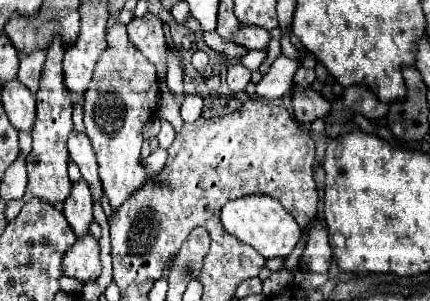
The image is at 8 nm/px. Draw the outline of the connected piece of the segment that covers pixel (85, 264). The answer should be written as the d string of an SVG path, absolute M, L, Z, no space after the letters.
M92 235L78 239L74 249L70 249L70 253L66 253L66 259L62 259L62 267L64 275L74 277L80 283L96 281L102 273L98 241Z

